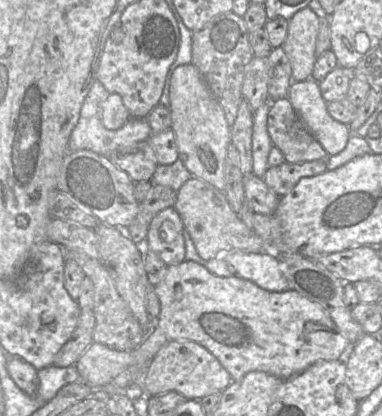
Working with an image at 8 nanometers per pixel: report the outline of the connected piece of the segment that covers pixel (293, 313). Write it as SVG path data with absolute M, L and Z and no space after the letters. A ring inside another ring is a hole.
M186 259L180 264L167 266L165 269L161 270L158 275L152 275L151 283L154 284L155 292L160 301L160 314L155 322L155 326L152 332L146 335L143 342L138 347L130 351L118 351L109 348L104 344L93 342L75 363L75 367L80 376L80 381L86 383L92 389L111 383L119 373L125 369L128 369L129 367L146 367L146 365L153 359L157 352L168 341L171 340L190 340L199 343L219 360L221 365L229 372L233 381L242 379L247 373L251 371L262 371L282 380L287 380L299 372L307 369L309 366L322 360L340 360L346 364L346 361L354 345L350 344L349 341L340 333L332 319L319 304L309 300L294 290L284 292L270 292L262 289L249 280L237 277L216 276L212 274L205 266L195 261Z

